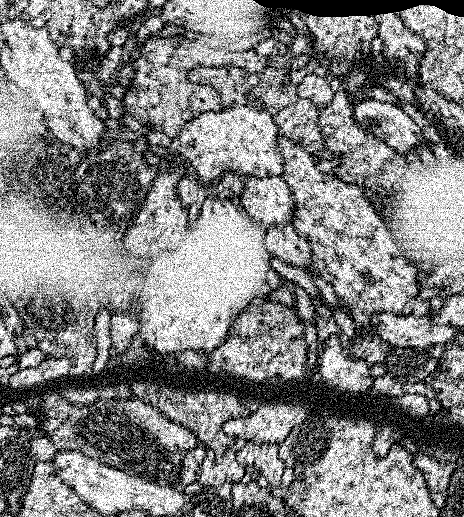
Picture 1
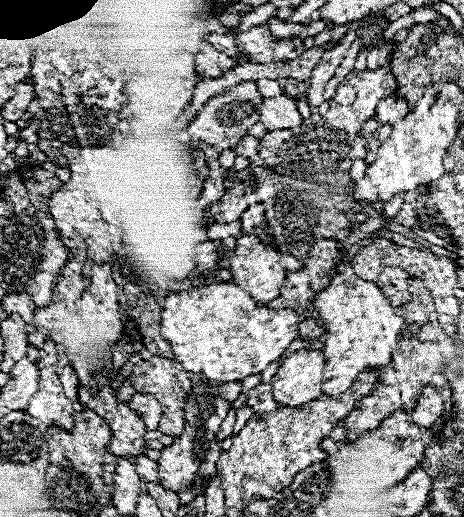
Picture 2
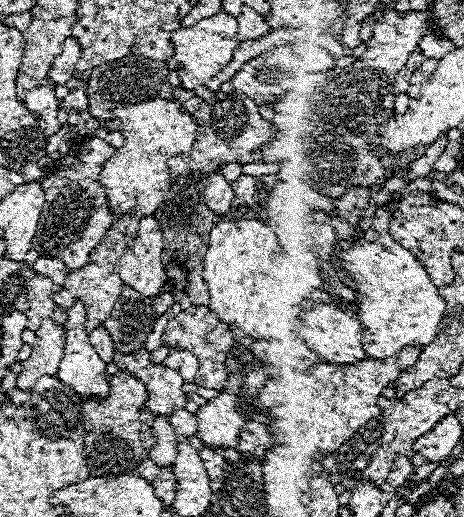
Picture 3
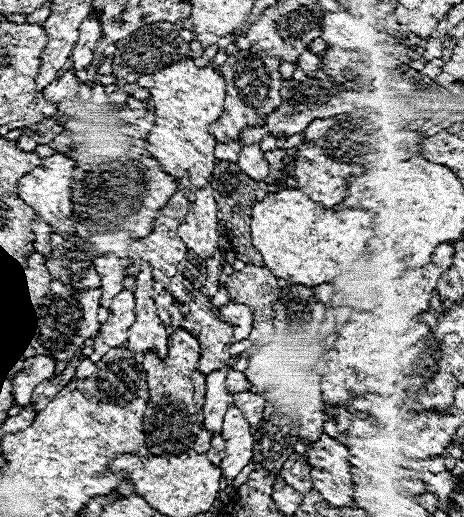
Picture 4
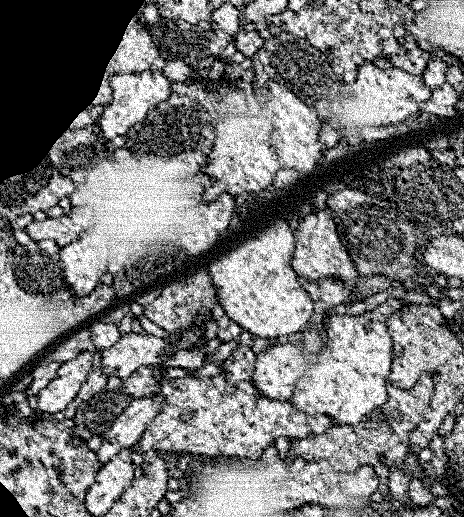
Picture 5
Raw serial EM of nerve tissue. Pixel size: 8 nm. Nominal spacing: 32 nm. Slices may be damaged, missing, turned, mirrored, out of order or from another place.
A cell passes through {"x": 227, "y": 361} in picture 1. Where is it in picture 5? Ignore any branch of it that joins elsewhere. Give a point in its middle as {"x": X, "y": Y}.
{"x": 187, "y": 293}

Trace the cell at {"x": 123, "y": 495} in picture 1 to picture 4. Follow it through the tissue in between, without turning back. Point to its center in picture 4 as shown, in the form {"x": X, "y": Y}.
{"x": 42, "y": 191}

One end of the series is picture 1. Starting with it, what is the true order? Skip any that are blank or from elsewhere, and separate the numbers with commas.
1, 5, 3, 2, 4

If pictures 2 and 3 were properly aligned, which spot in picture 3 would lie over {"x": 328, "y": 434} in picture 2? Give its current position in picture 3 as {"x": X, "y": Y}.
{"x": 381, "y": 390}

